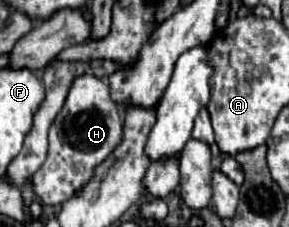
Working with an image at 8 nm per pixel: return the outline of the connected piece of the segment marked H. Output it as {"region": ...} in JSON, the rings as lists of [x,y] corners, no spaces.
{"region":[[[93,74],[77,76],[71,84],[61,112],[51,126],[47,160],[31,178],[35,196],[49,206],[69,200],[75,190],[91,180],[93,168],[101,164],[109,152],[115,150],[115,146],[121,142],[121,136],[121,112],[109,96],[109,86]]]}

